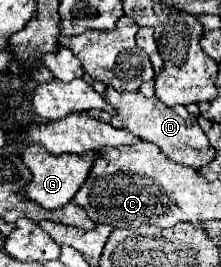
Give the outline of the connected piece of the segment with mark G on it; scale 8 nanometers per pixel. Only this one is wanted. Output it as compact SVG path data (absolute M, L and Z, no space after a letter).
M34 145L28 147L22 153L22 161L26 163L26 167L32 173L30 183L26 183L26 187L22 189L22 195L30 201L36 201L38 205L42 205L44 209L60 209L62 205L70 203L72 197L76 195L76 191L80 189L80 185L84 183L92 161L94 161L94 153L82 153L82 155L74 155L74 153L62 153L62 155L50 155L46 153L42 147Z

